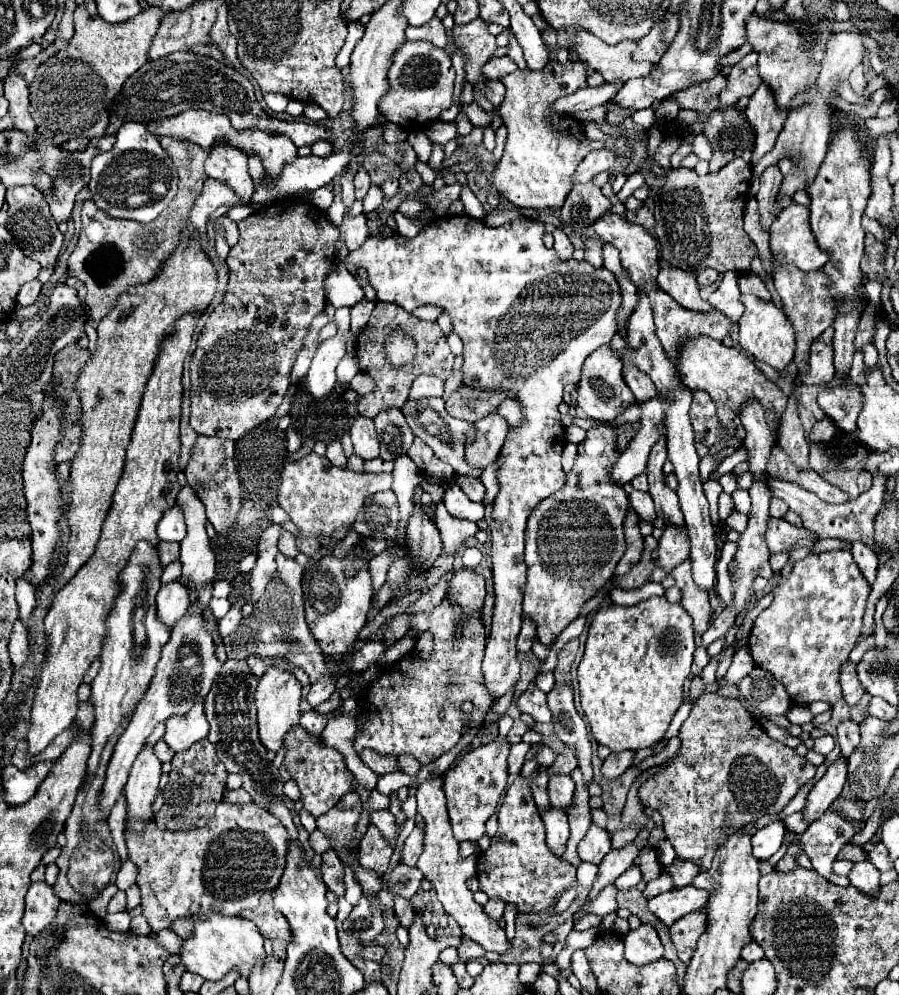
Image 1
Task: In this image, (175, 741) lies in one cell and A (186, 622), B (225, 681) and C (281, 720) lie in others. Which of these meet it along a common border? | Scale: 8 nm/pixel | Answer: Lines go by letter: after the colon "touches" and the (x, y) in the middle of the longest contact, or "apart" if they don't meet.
A: touches (186, 713)
B: touches (206, 719)
C: apart

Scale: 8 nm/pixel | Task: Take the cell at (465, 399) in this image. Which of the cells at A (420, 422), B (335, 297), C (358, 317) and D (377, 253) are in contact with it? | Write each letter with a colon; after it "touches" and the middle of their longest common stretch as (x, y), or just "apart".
A: touches (458, 418)
B: apart
C: apart
D: touches (480, 388)

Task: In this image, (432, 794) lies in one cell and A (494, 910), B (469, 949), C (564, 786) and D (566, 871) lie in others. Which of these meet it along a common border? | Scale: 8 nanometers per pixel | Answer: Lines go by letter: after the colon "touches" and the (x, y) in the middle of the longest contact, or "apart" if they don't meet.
A: touches (488, 915)
B: touches (475, 941)
C: apart
D: touches (476, 864)

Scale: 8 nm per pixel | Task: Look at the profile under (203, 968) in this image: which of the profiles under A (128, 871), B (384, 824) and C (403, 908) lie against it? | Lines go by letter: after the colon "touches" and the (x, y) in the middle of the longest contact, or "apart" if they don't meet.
A: apart
B: apart
C: apart

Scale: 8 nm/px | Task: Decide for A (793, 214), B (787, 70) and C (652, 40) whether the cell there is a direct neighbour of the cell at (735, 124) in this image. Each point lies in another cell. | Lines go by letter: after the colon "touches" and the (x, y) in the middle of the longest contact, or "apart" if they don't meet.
A: apart
B: apart
C: apart

